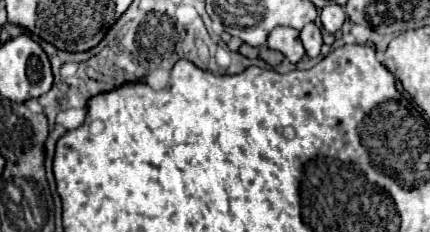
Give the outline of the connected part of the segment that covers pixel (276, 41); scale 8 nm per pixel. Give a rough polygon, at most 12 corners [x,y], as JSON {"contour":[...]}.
{"contour":[[278,26],[268,48],[282,52],[292,64],[306,54],[300,32]]}

